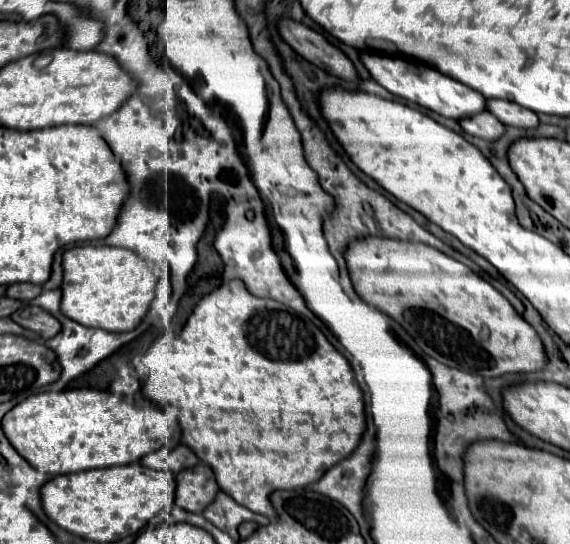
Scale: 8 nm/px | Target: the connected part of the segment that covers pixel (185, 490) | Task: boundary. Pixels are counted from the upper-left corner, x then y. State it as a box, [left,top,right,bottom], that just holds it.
[177,463,219,513]

